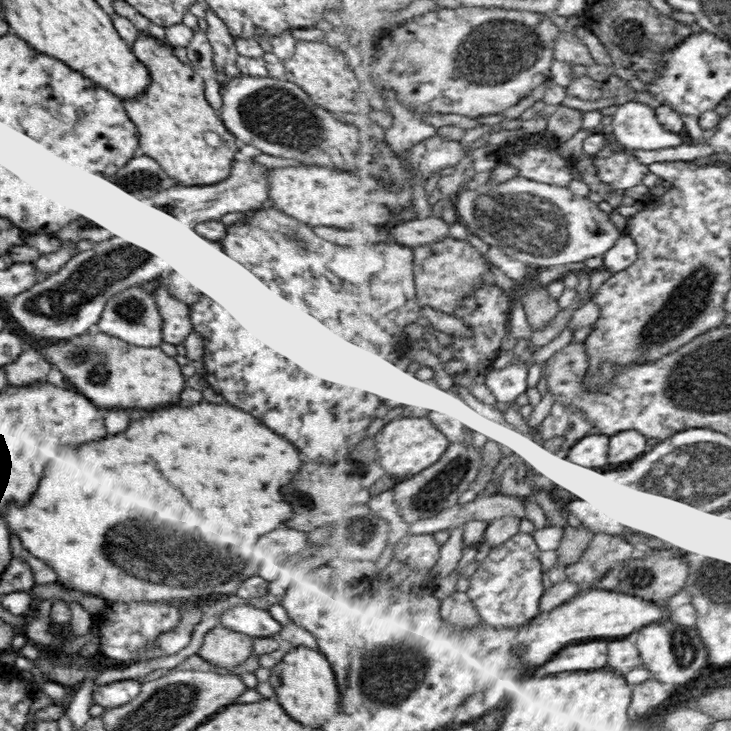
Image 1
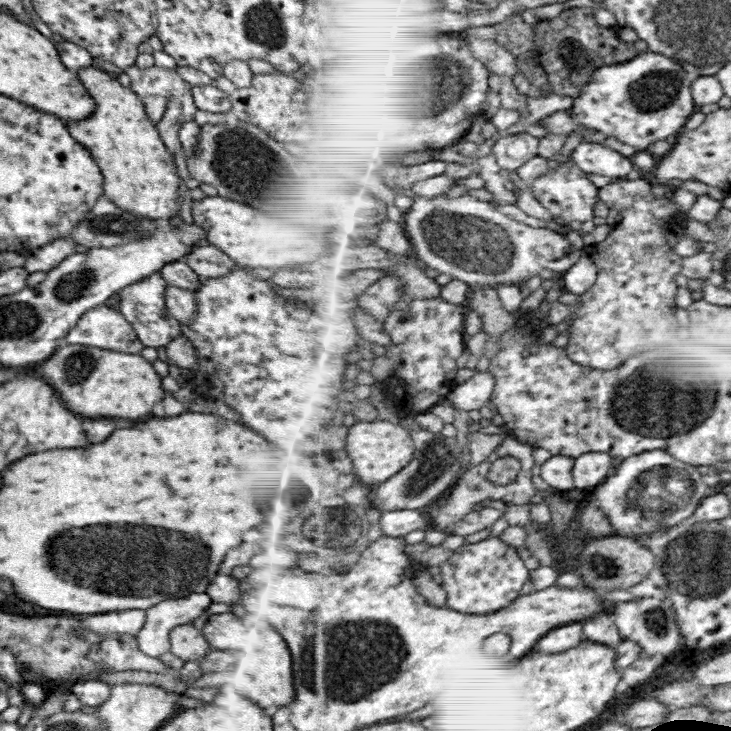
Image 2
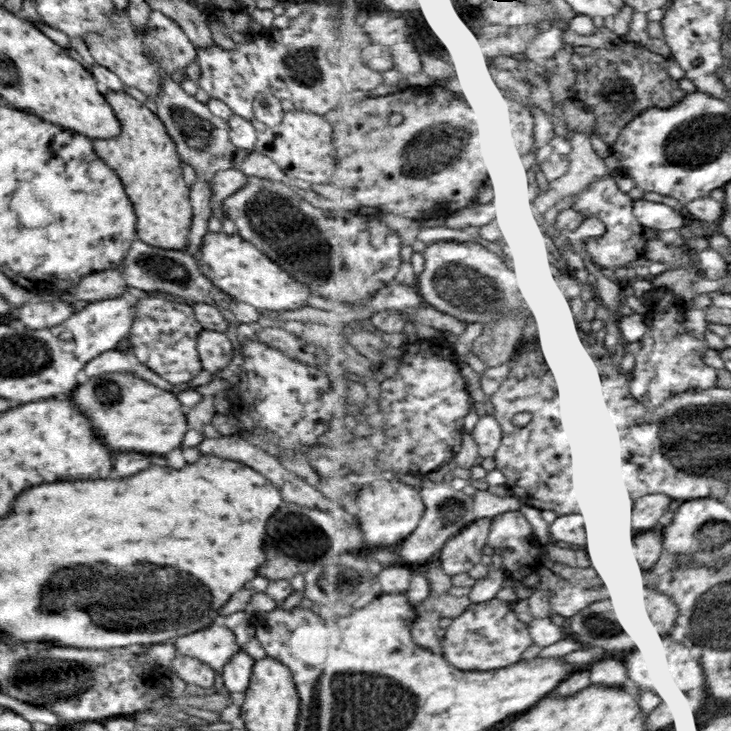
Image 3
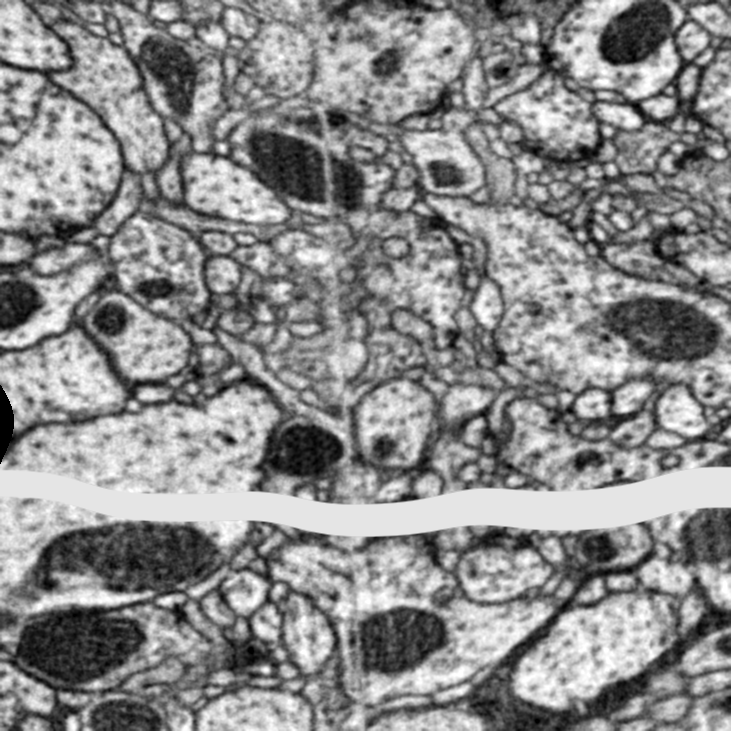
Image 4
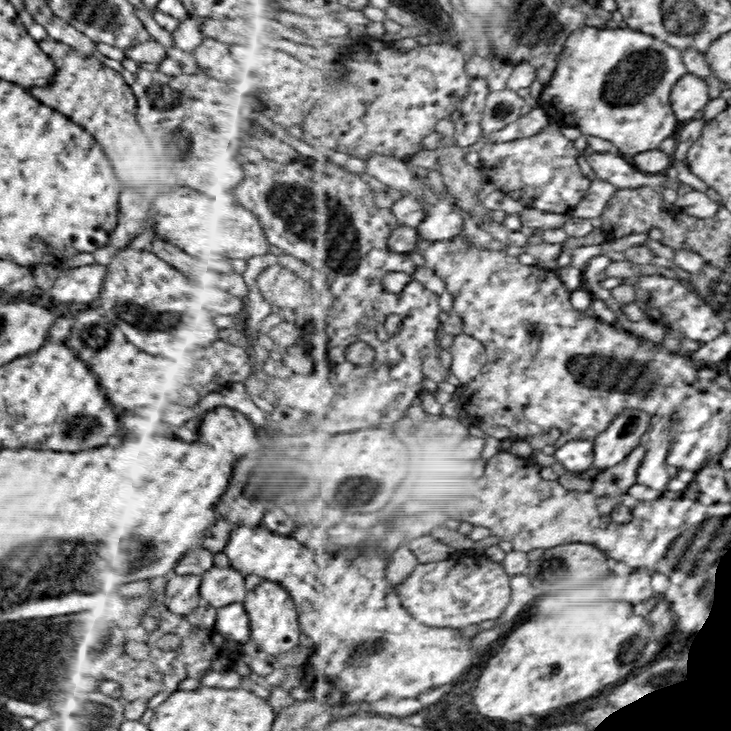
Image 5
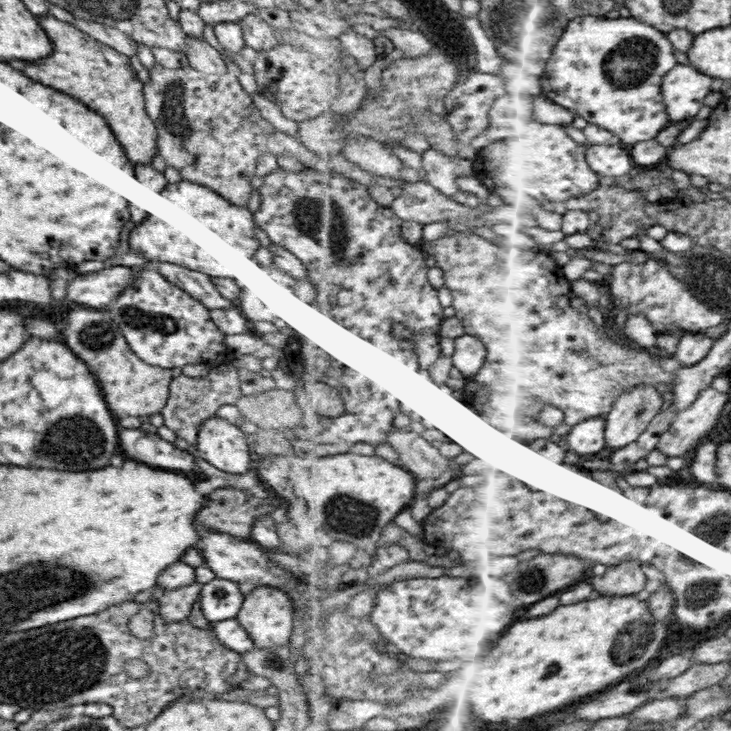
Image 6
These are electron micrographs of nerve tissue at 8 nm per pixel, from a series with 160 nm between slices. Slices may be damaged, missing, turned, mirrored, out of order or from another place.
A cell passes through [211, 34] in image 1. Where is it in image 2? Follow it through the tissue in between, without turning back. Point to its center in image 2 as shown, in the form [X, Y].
[178, 111]

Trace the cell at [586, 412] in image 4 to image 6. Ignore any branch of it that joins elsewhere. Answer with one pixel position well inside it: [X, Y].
[587, 439]

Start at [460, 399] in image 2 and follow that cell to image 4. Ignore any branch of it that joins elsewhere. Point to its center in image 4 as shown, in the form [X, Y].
[488, 307]

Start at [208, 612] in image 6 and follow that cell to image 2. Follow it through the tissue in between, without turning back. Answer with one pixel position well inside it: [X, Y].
[153, 640]

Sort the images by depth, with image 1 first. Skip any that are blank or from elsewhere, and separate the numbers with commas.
1, 2, 3, 4, 5, 6

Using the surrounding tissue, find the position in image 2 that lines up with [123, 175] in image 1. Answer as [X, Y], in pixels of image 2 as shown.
[77, 218]

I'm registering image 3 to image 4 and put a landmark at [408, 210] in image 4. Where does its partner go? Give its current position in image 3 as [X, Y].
[412, 319]

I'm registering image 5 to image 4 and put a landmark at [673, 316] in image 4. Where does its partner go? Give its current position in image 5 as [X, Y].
[655, 372]

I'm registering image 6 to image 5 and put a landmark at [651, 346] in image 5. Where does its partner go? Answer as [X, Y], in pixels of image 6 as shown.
[655, 337]

